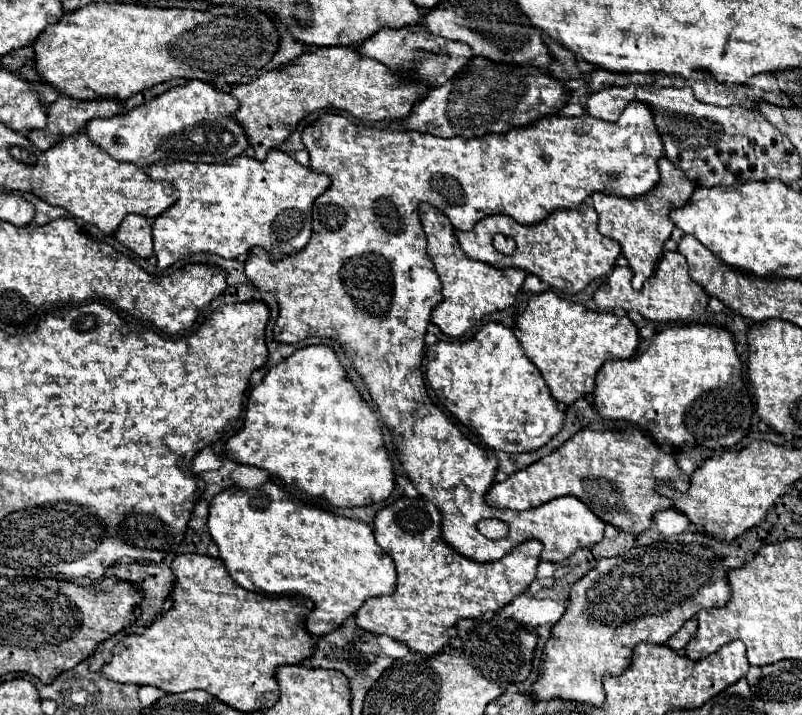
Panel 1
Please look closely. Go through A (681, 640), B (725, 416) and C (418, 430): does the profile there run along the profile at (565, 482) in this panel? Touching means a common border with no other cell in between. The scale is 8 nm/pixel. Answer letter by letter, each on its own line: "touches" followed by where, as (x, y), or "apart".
A: apart
B: touches (649, 435)
C: touches (543, 504)

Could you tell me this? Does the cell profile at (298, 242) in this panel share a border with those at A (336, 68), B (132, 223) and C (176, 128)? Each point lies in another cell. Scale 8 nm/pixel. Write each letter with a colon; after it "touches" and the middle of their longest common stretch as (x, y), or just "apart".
A: touches (266, 155)
B: touches (151, 237)
C: touches (193, 162)

